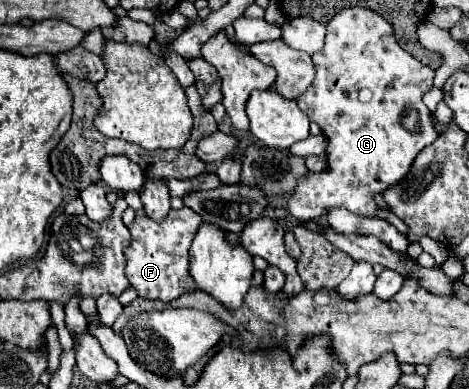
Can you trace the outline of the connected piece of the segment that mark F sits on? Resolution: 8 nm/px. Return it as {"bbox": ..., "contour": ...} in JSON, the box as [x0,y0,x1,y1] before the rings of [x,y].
{"bbox":[124,208,204,304],"contour":[[[190,208],[170,210],[164,222],[150,220],[142,210],[136,212],[136,222],[130,226],[132,242],[124,250],[126,254],[126,278],[136,288],[138,296],[144,300],[162,300],[164,304],[176,300],[178,296],[196,290],[188,274],[188,250],[194,234],[204,224],[200,214]]]}

